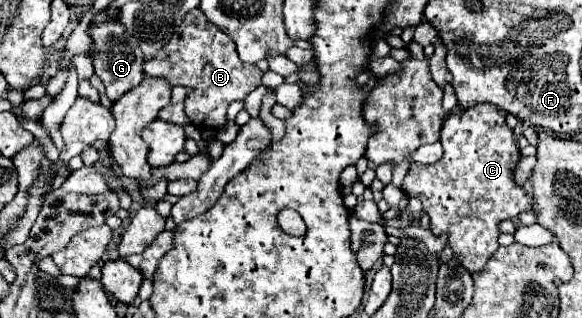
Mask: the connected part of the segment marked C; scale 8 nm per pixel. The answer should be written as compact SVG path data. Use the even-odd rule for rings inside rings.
M475 105L467 111L453 111L445 121L441 129L441 143L445 149L445 155L441 161L433 165L423 163L411 163L409 173L403 179L403 191L407 197L419 197L425 213L429 215L431 231L435 235L447 233L447 245L453 249L453 253L459 257L461 265L465 269L471 269L471 273L477 273L485 267L487 259L495 253L499 247L499 223L505 219L515 219L523 211L533 209L533 197L525 193L521 185L513 181L515 165L521 159L519 145L515 141L513 131L505 123L505 117L499 113L495 105Z

